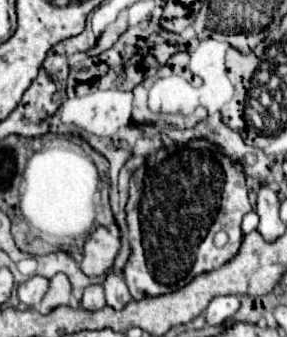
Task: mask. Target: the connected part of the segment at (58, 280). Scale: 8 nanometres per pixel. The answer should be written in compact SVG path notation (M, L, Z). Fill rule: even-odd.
M58 273L50 279L50 289L40 301L40 313L46 315L60 305L68 305L68 299L70 299L70 281L64 273Z

